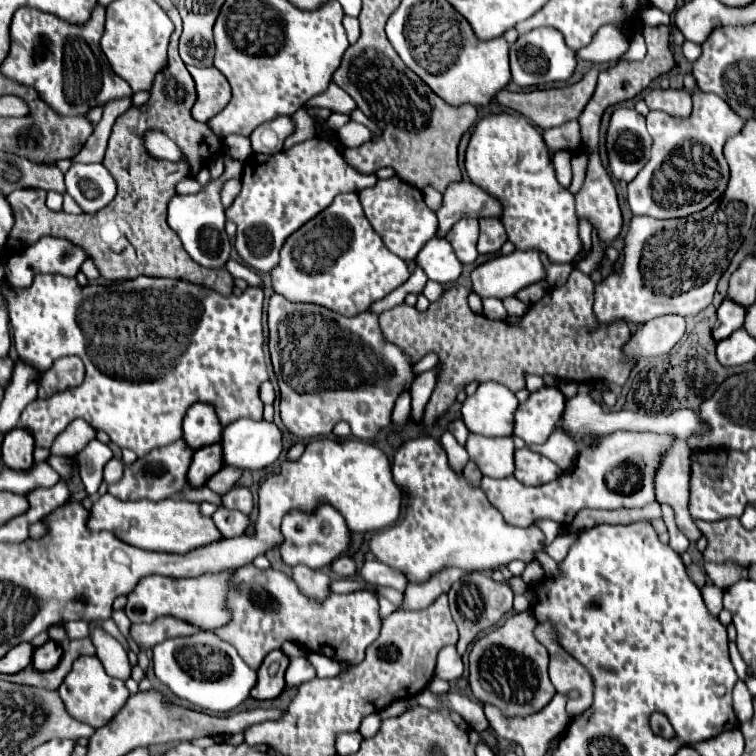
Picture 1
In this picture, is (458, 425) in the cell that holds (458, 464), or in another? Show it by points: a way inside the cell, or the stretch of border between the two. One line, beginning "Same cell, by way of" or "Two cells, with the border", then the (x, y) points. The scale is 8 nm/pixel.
Two cells, with the border (448, 429), (451, 432), (451, 434), (453, 434), (453, 436), (456, 438), (457, 442), (465, 446)

